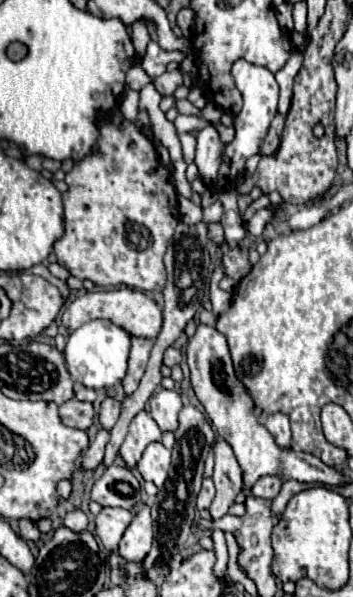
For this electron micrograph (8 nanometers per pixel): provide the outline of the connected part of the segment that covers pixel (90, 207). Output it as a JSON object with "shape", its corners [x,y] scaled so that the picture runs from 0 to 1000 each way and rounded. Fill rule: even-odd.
{"shape":[[[351,199],[346,209],[306,203],[283,216],[278,253],[215,273],[204,286],[187,290],[187,307],[193,320],[176,327],[181,397],[153,410],[164,441],[210,464],[232,471],[255,467],[283,481],[363,477],[402,487],[465,484],[470,447],[459,434],[510,360],[487,290],[470,276],[453,273],[436,240],[374,203]]]}

